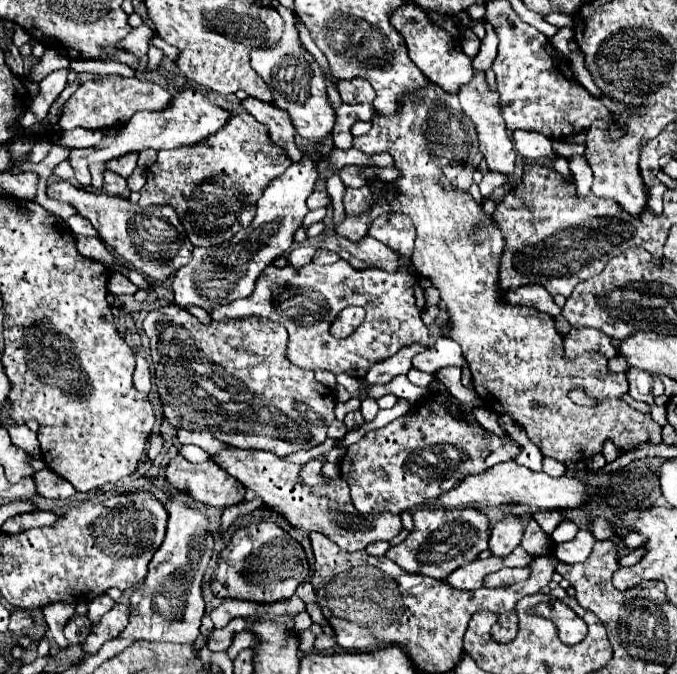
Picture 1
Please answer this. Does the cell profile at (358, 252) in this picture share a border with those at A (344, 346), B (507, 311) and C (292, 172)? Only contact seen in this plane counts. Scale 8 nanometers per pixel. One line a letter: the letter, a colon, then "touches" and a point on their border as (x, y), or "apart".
A: touches (368, 267)
B: touches (349, 239)
C: apart

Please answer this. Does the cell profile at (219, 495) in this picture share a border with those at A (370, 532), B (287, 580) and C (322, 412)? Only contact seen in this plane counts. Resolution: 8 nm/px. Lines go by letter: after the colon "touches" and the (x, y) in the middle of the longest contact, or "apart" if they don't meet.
A: touches (228, 472)
B: apart
C: apart

